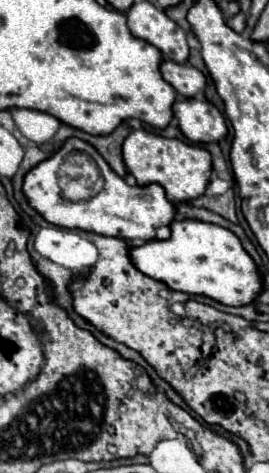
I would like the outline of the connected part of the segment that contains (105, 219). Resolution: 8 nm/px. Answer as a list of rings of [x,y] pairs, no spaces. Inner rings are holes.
[[[74,142],[74,150],[88,154],[96,166],[100,168],[100,174],[104,178],[102,190],[92,196],[90,200],[80,200],[72,202],[62,196],[62,188],[58,184],[58,168],[62,160],[68,156],[66,152],[60,156],[60,150],[44,160],[44,164],[38,164],[28,172],[24,178],[24,194],[30,200],[30,206],[38,210],[50,224],[60,226],[60,228],[80,228],[86,232],[96,232],[102,236],[112,236],[120,240],[140,240],[140,242],[150,242],[150,240],[168,240],[170,238],[170,226],[176,220],[176,208],[174,204],[166,198],[166,192],[160,184],[150,184],[150,186],[128,186],[116,172],[110,170],[110,166],[104,162],[104,158],[84,142]]]

